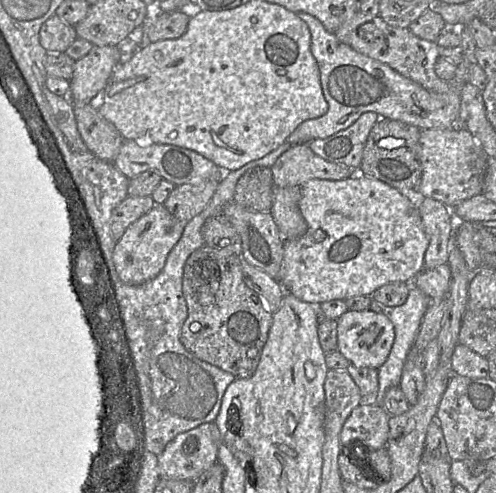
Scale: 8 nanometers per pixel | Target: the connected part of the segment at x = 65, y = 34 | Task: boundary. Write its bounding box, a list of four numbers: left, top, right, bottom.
[40,14,77,53]

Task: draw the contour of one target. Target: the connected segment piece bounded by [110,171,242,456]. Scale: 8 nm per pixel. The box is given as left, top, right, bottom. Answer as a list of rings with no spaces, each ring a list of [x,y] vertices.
[[[241,171],[222,178],[205,209],[184,224],[184,231],[177,244],[170,251],[162,271],[151,281],[138,286],[125,284],[117,271],[110,271],[122,316],[124,318],[130,348],[134,357],[143,398],[145,449],[159,456],[177,435],[190,431],[202,424],[214,422],[220,412],[222,399],[228,386],[236,379],[234,375],[216,366],[199,360],[188,352],[180,341],[180,333],[188,316],[188,307],[182,290],[184,266],[188,257],[205,243],[202,227],[214,216],[222,215],[223,208],[234,202],[237,181]]]

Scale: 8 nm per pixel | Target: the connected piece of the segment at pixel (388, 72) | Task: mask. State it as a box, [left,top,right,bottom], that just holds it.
[286,12,477,145]

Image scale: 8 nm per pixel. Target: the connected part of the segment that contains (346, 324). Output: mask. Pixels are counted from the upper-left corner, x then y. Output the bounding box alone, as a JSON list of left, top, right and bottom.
[337,310,395,369]

